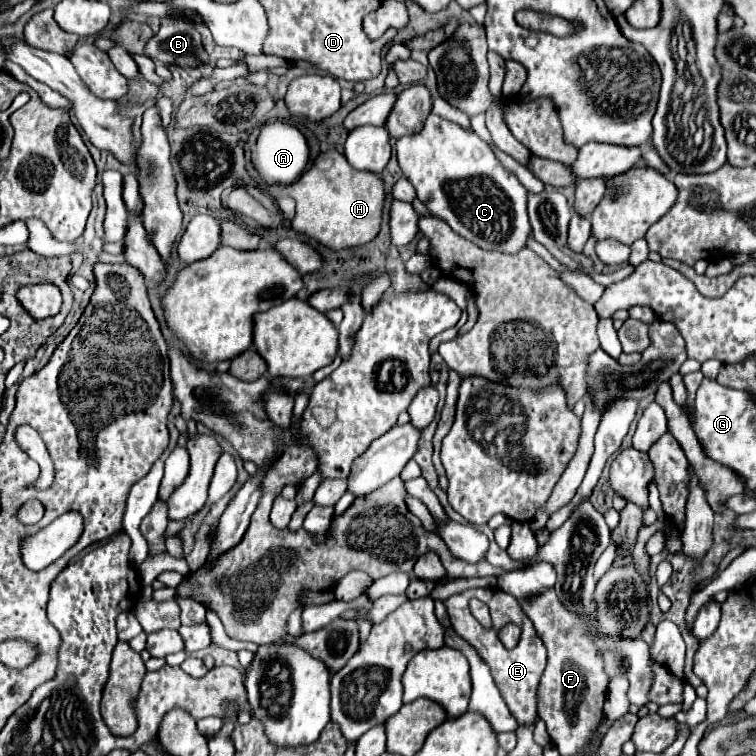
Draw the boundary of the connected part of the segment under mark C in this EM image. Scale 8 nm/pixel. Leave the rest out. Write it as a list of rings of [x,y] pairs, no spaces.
[[[431,113],[419,133],[397,139],[397,159],[405,177],[415,187],[417,197],[435,217],[447,221],[453,231],[461,233],[483,249],[503,249],[505,253],[517,253],[517,249],[525,247],[527,235],[531,231],[527,217],[527,189],[517,181],[513,173],[507,173],[501,167],[491,147],[481,141],[473,129],[465,129]]]

